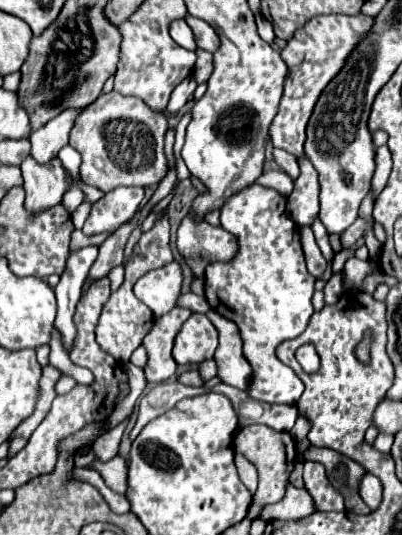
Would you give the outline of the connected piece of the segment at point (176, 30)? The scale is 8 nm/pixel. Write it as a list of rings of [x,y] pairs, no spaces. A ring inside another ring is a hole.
[[[175,19],[171,23],[171,37],[175,39],[177,45],[189,49],[189,51],[197,51],[197,45],[195,45],[195,37],[191,33],[191,27],[187,25],[185,19]]]

